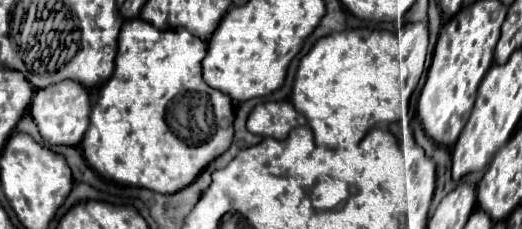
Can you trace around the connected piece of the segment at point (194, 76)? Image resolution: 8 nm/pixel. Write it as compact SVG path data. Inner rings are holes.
M142 18L122 24L114 74L100 88L92 106L90 126L80 142L86 162L100 176L120 184L144 186L160 194L174 194L228 150L232 142L234 104L228 94L204 84L200 70L202 48L206 48L206 40L190 34L186 28L158 30ZM196 92L208 94L214 112L208 110L208 114L202 114L196 108Z

